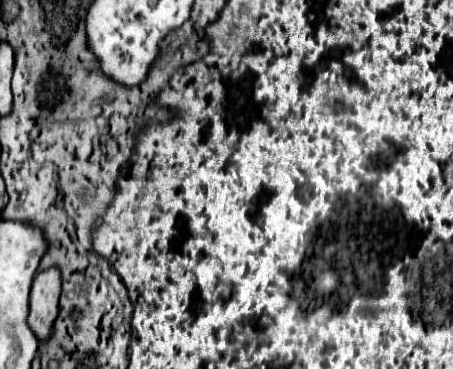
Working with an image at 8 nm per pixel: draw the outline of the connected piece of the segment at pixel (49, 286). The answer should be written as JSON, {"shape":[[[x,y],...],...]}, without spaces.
{"shape":[[[56,265],[36,271],[30,289],[30,327],[38,331],[40,341],[50,339],[52,323],[58,315],[58,297],[62,293],[62,273]]]}

